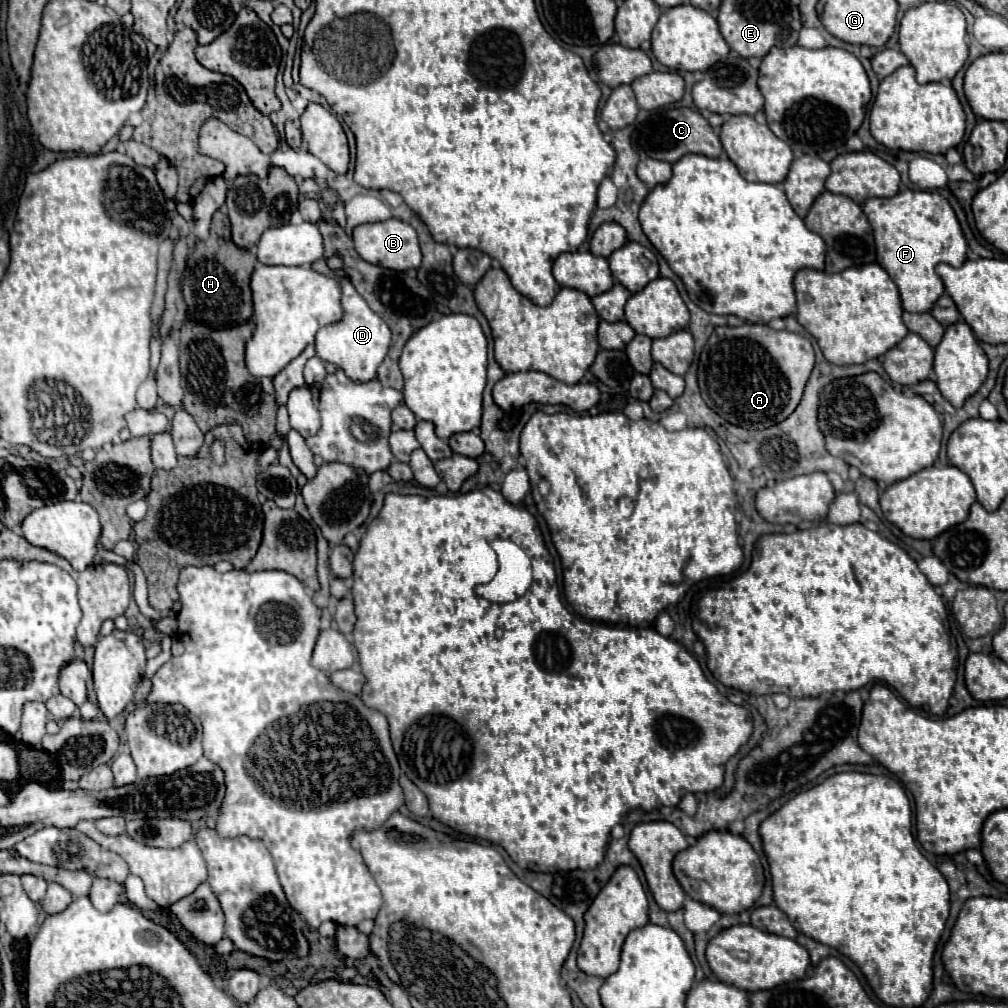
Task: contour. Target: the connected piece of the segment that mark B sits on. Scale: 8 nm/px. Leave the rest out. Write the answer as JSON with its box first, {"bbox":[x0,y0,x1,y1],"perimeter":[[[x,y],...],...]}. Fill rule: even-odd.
{"bbox":[353,219,421,269],"perimeter":[[[387,219],[387,221],[377,221],[377,223],[363,223],[353,229],[353,243],[355,251],[365,259],[371,261],[373,265],[383,265],[387,269],[417,269],[421,261],[421,249],[417,241],[415,229],[401,221],[401,219]]]}

